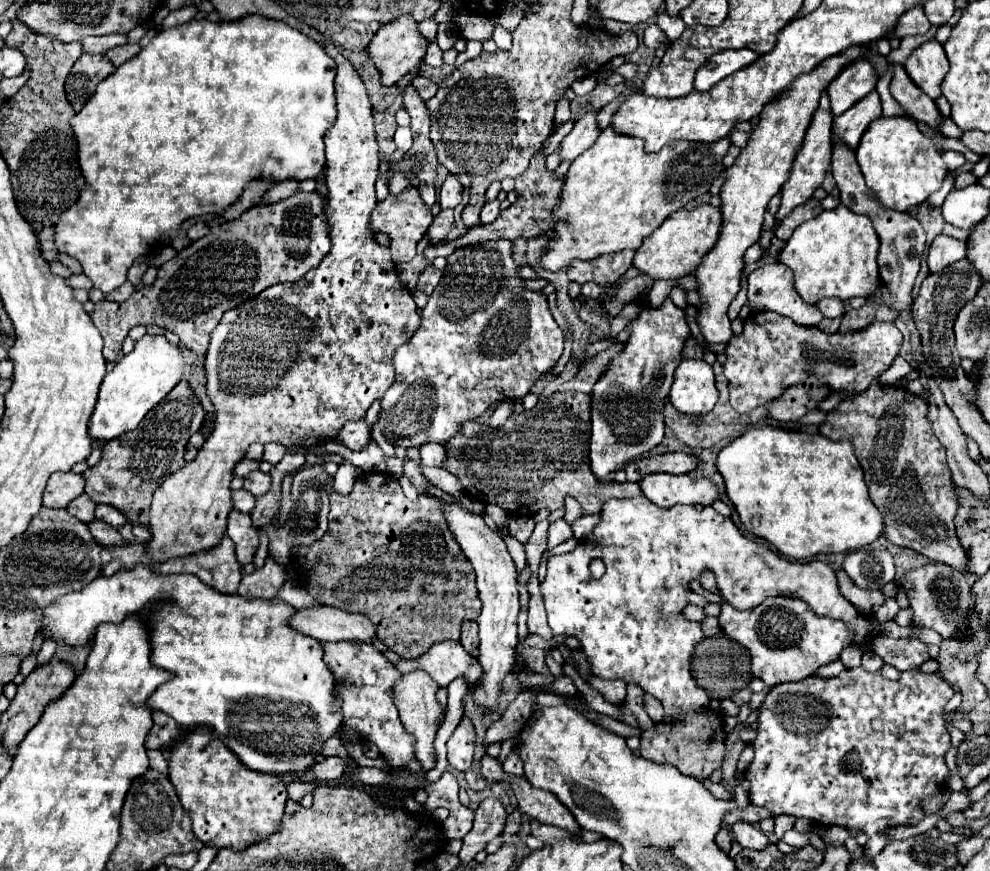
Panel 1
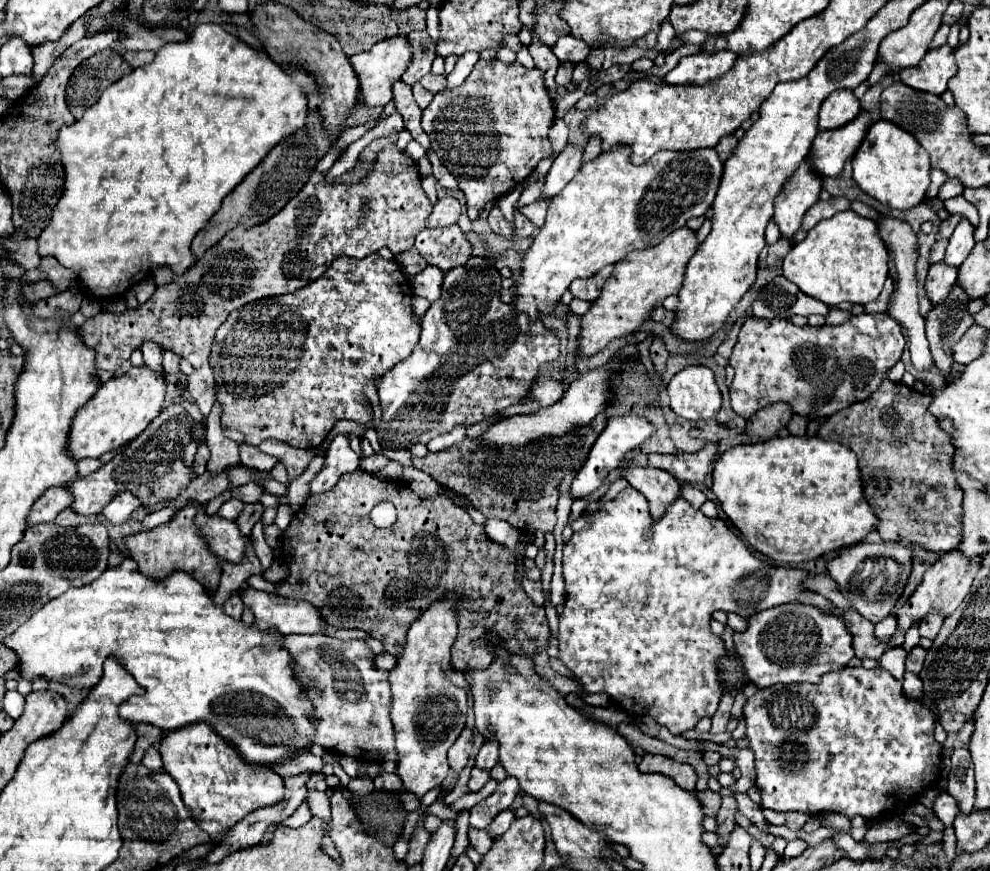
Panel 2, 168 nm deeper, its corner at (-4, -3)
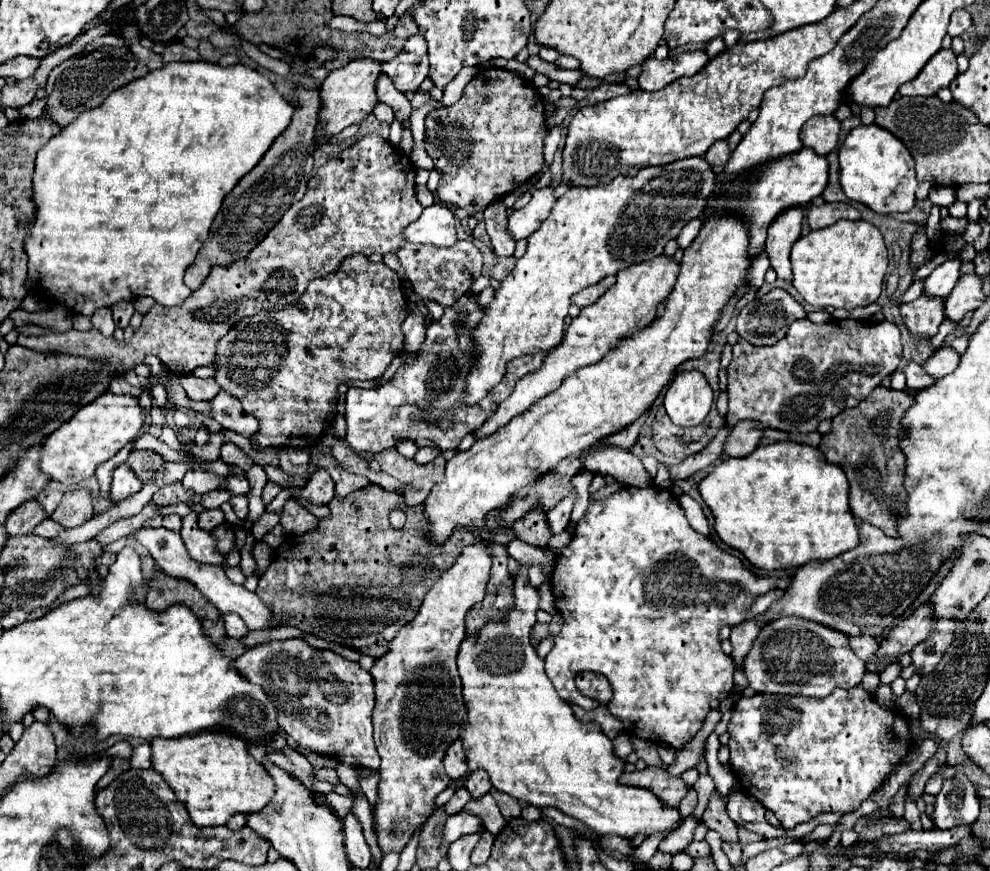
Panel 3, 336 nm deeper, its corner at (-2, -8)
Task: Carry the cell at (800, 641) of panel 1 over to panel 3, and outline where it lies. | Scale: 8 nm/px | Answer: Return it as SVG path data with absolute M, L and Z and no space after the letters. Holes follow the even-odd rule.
M795 616L779 618L761 628L743 668L749 686L757 692L789 696L829 696L835 688L861 684L865 662L849 646L849 638L827 626Z

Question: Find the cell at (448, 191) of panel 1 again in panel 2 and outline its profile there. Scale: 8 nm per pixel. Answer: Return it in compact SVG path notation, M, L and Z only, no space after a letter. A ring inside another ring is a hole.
M443 197L433 205L433 213L427 221L427 227L447 227L451 223L457 223L461 215L461 205L455 197Z

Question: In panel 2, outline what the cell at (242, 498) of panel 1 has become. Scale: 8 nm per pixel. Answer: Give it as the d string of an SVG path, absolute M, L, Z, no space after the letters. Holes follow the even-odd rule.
M231 497L227 503L223 503L221 505L221 509L217 511L221 517L225 517L225 519L237 519L239 515L241 515L241 511L243 511L243 501L241 499L235 499L235 497Z

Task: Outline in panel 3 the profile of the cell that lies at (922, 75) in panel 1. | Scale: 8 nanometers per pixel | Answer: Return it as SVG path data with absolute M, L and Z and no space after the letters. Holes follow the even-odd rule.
M939 50L929 64L921 70L917 80L899 88L901 96L935 96L941 88L947 88L957 76L957 60L953 50Z

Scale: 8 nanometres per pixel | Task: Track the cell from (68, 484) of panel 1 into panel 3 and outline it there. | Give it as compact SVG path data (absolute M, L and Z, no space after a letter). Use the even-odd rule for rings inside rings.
M29 500L21 506L17 506L11 514L9 520L5 522L5 530L9 532L9 536L21 536L21 534L31 534L33 528L45 520L45 512L43 508L35 502Z

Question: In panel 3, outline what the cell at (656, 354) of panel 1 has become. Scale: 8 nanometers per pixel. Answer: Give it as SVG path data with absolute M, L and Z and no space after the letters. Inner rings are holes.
M571 490L549 514L547 514L547 524L551 534L561 534L567 524L569 524L569 516L571 516L571 508L573 508L573 498L575 498L575 490Z

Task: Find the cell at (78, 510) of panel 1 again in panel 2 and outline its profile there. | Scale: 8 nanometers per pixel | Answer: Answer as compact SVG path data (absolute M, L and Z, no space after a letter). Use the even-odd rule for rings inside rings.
M65 509L57 515L55 523L63 525L63 527L79 527L85 523L99 523L99 517L97 515L79 515L73 509Z

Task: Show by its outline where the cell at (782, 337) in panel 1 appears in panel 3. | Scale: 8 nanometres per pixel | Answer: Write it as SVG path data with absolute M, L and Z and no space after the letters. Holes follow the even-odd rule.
M807 318L795 320L787 336L773 346L751 346L743 338L733 346L733 358L727 368L729 384L729 412L725 416L727 426L733 428L739 420L757 420L765 428L783 430L789 434L815 432L821 420L837 416L847 408L865 400L885 376L897 370L901 362L901 334L893 322L875 320L829 320L825 324L813 324Z

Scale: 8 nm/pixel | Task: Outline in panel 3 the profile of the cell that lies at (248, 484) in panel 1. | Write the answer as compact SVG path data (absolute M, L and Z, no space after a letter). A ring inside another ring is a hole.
M233 496L233 498L229 500L229 504L233 506L233 512L237 514L239 520L245 520L245 518L247 518L247 512L249 512L249 508L247 508L249 500L247 500L247 496Z

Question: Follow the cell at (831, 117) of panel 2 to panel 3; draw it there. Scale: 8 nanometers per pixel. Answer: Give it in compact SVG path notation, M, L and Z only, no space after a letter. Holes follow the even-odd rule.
M815 116L803 124L801 142L817 154L829 154L837 146L841 122L835 116Z

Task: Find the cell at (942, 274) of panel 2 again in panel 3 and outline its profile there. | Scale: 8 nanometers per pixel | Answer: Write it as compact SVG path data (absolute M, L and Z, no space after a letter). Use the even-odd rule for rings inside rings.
M921 296L911 304L901 304L901 316L915 342L931 338L937 334L937 328L945 318L943 300Z

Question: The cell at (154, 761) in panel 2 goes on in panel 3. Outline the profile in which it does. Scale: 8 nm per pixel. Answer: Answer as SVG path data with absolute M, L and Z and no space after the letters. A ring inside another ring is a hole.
M147 742L133 748L131 768L151 768L151 748L149 748Z

